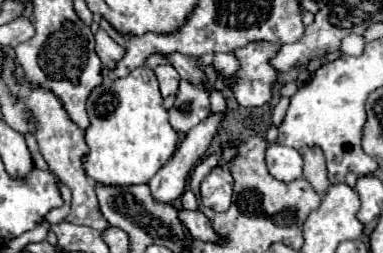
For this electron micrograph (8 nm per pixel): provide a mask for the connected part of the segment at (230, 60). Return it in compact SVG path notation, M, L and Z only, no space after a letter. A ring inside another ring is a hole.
M221 52L221 54L213 56L213 66L219 68L223 72L223 76L227 76L231 80L239 72L241 60L233 52Z

